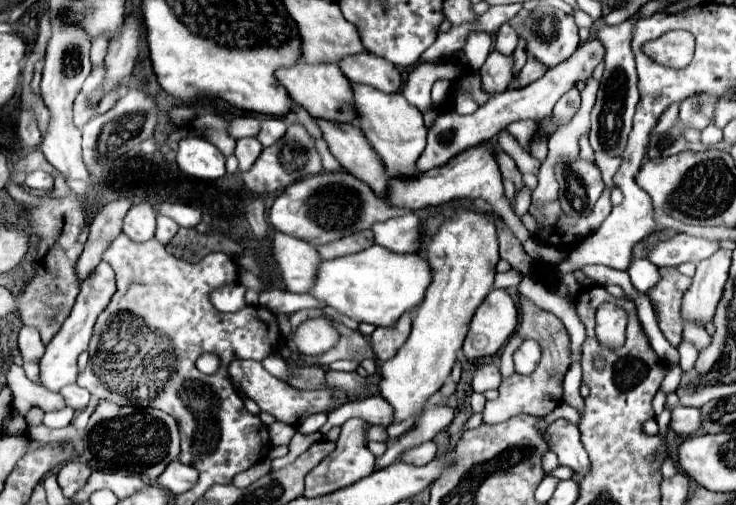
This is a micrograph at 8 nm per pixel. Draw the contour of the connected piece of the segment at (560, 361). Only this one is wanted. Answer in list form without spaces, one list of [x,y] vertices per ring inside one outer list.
[[[520,294],[520,308],[522,308],[522,322],[516,330],[516,336],[532,338],[532,340],[540,342],[540,346],[544,346],[544,356],[534,374],[530,374],[530,376],[514,374],[500,384],[500,396],[492,402],[486,402],[486,408],[482,412],[486,424],[500,424],[518,414],[546,416],[562,402],[562,382],[564,382],[564,374],[570,368],[570,356],[572,356],[570,336],[560,318],[538,308],[532,300],[528,300],[522,294]]]

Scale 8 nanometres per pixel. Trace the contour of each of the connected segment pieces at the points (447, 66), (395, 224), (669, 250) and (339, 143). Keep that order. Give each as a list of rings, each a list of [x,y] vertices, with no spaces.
[[[420,62],[414,66],[414,70],[408,74],[406,86],[402,90],[404,98],[418,106],[420,110],[426,110],[426,106],[431,104],[431,89],[434,82],[438,79],[454,81],[464,71],[464,68],[452,62]]]
[[[406,212],[404,216],[378,222],[370,230],[374,234],[374,242],[392,252],[418,252],[420,250],[422,220],[414,212]]]
[[[676,234],[674,238],[660,242],[650,254],[650,262],[656,266],[680,266],[682,262],[694,262],[708,258],[718,250],[718,240],[708,240],[690,234]]]
[[[316,120],[322,130],[322,138],[328,144],[332,156],[340,162],[344,170],[348,170],[358,180],[366,182],[376,196],[386,194],[386,174],[380,156],[370,148],[362,130],[354,124],[336,124],[328,120]]]

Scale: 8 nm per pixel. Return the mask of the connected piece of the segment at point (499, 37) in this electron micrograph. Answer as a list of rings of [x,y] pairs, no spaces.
[[[508,22],[502,24],[500,30],[498,30],[498,34],[496,34],[496,46],[494,48],[498,52],[502,52],[502,54],[512,54],[514,48],[516,48],[516,44],[518,44],[516,30]]]

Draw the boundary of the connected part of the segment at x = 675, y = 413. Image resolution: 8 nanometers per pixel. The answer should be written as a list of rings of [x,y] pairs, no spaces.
[[[678,406],[672,410],[672,422],[670,428],[678,434],[694,434],[702,426],[702,412],[698,408],[686,408]]]

